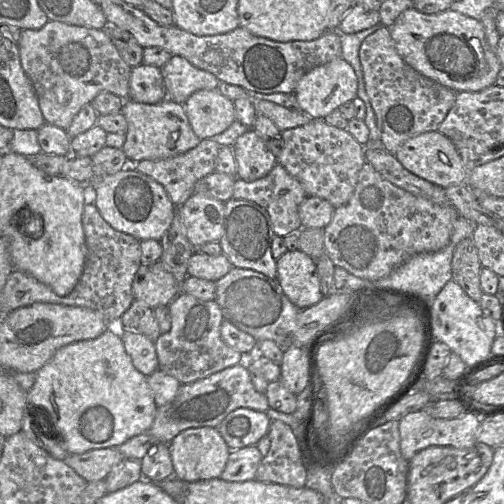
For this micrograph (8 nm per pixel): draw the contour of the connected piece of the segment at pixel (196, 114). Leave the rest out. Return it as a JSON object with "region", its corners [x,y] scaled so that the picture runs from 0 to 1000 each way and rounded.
{"region":[[[431,177],[393,179],[363,210],[379,254],[397,278],[444,262],[468,238],[462,200]]]}

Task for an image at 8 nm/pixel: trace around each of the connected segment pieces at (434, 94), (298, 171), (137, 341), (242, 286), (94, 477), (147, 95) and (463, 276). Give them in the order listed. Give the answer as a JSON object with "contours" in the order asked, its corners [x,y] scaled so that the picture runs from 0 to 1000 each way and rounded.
{"contours":[[[[756,52],[742,65],[726,73],[712,95],[712,117],[722,149],[724,179],[748,236],[748,252],[756,260],[756,290],[778,304],[810,276],[831,266],[865,260],[899,212],[907,185],[869,163],[855,159],[815,131],[792,109],[778,77],[774,56]]],[[[621,236],[613,244],[560,260],[562,292],[550,319],[589,355],[609,389],[649,397],[667,415],[687,405],[704,377],[710,345],[726,323],[724,290],[712,286],[688,256],[673,256],[649,246],[641,236]]],[[[250,651],[238,653],[236,669],[274,736],[294,746],[313,732],[313,710],[302,675],[272,657]]],[[[460,530],[427,563],[427,597],[444,635],[496,663],[510,679],[540,675],[562,694],[593,687],[581,685],[581,659],[587,653],[591,621],[599,613],[571,593],[550,552],[536,552],[500,534]]],[[[222,887],[137,901],[125,917],[177,958],[206,952],[244,911],[234,889]]],[[[284,125],[260,135],[256,196],[286,206],[312,206],[331,196],[319,137]]],[[[937,472],[913,478],[899,502],[897,554],[946,601],[960,583],[952,563],[954,532],[948,496]]]]}

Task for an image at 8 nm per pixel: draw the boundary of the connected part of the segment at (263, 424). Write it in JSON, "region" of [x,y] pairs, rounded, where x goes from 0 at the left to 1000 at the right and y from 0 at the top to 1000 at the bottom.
{"region":[[[470,810],[429,849],[460,895],[508,883],[516,869],[532,861],[536,841],[538,831],[528,817]]]}

